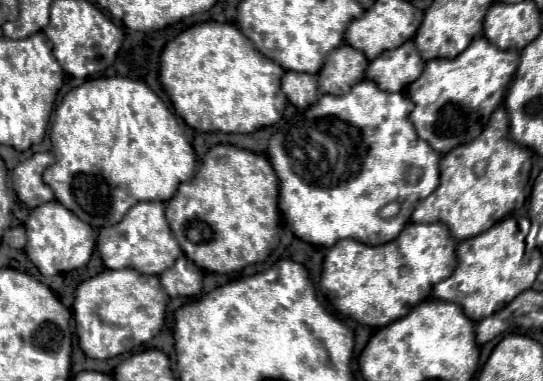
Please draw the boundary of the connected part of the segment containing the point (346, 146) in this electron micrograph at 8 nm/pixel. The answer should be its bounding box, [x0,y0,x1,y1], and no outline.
[268,79,440,247]

